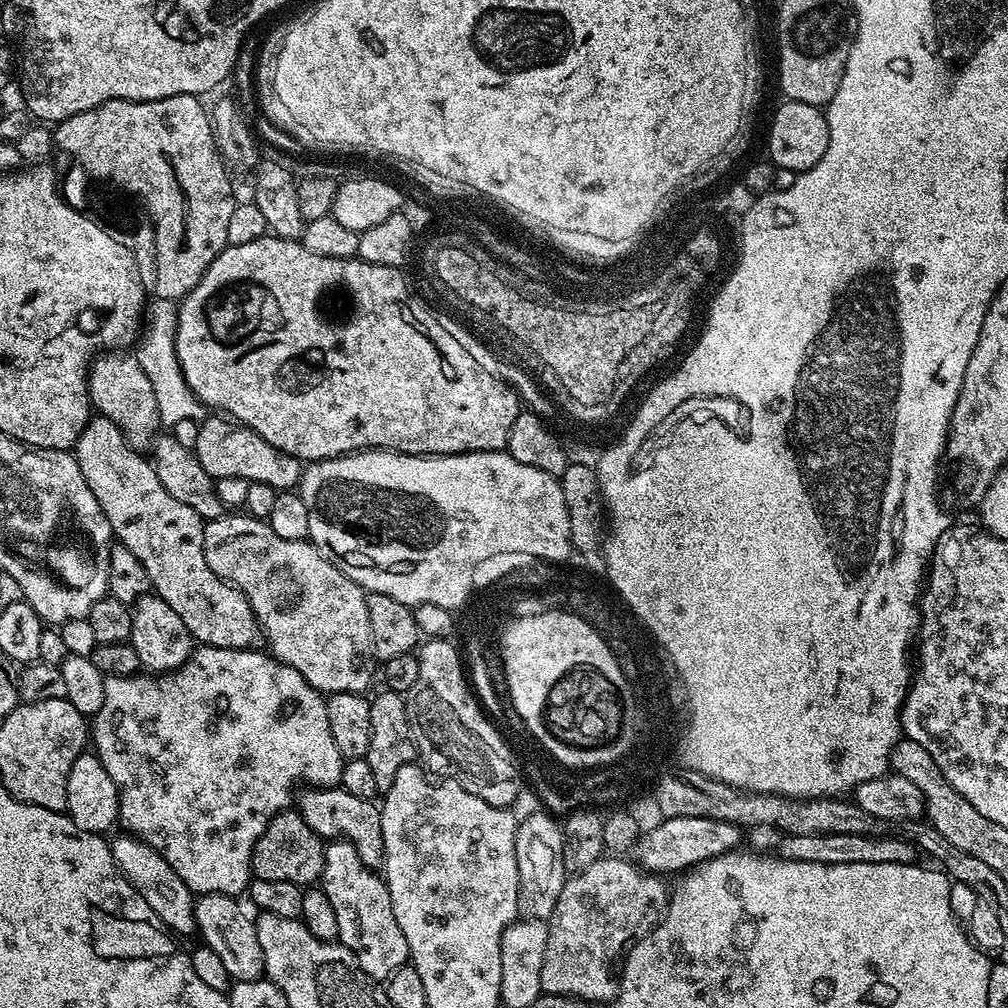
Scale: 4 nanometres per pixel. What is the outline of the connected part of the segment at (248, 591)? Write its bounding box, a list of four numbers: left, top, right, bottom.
[204,514,378,694]

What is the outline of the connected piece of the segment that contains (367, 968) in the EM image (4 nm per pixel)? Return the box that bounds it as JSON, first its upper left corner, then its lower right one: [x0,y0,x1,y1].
[322,838,410,982]

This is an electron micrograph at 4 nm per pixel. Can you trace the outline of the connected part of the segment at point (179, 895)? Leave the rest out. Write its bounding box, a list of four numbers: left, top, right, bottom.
[111,834,195,937]

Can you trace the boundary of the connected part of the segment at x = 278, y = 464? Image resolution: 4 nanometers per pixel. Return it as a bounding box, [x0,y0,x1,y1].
[195,414,302,490]

